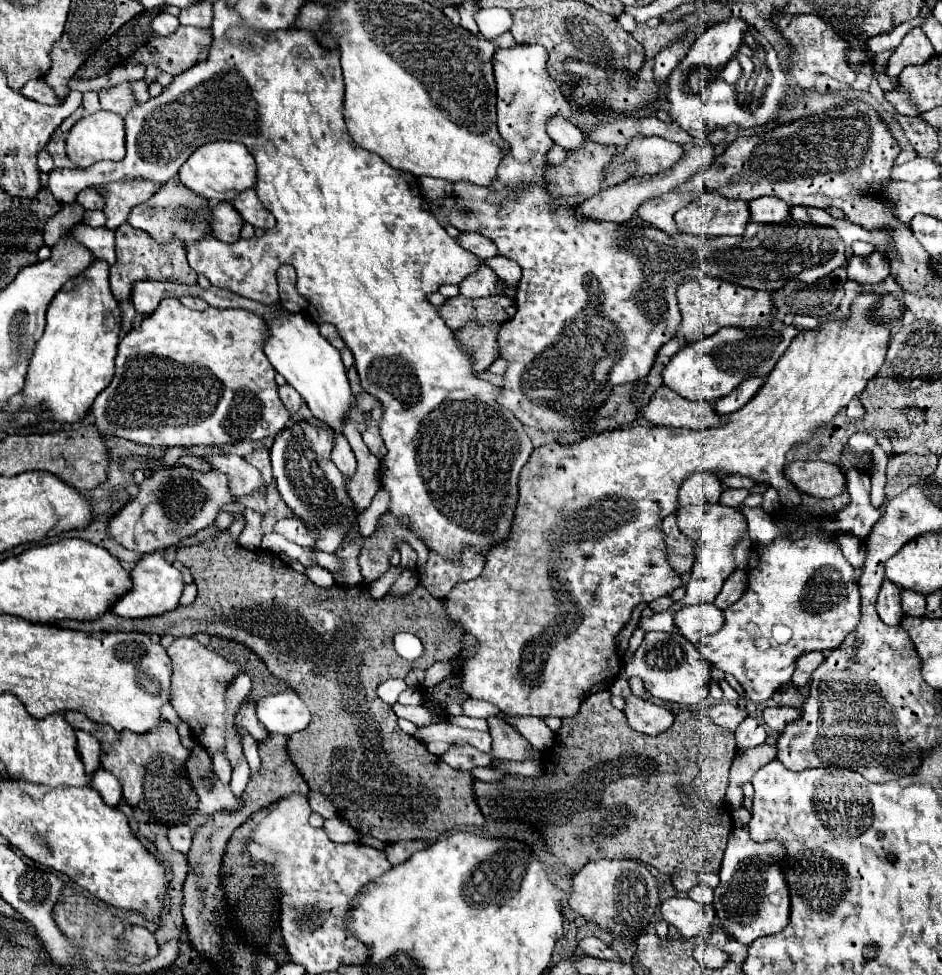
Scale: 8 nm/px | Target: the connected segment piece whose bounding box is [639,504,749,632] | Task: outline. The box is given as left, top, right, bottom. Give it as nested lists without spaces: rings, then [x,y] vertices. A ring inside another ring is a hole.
[[[701,504],[701,506],[679,508],[677,510],[677,524],[683,530],[683,534],[687,534],[693,542],[697,542],[697,548],[695,548],[697,552],[695,552],[695,560],[689,584],[687,584],[687,594],[679,602],[673,602],[669,610],[657,612],[651,618],[641,618],[639,626],[645,628],[647,632],[651,632],[651,630],[673,632],[675,630],[673,618],[681,608],[691,606],[691,604],[701,604],[701,602],[713,602],[717,598],[717,594],[721,592],[723,582],[736,569],[731,552],[735,550],[737,542],[747,538],[747,532],[749,532],[743,512],[739,512],[737,508],[731,508],[731,506],[721,506],[721,504]]]

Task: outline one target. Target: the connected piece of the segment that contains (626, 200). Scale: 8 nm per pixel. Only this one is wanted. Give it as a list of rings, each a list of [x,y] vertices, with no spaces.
[[[701,144],[701,146],[693,146],[691,150],[687,150],[683,154],[683,158],[669,170],[653,174],[653,176],[641,176],[641,178],[629,178],[617,186],[609,186],[605,190],[601,190],[597,196],[585,200],[583,204],[577,206],[577,214],[585,216],[585,218],[595,218],[595,220],[609,220],[609,222],[629,222],[629,220],[637,220],[637,208],[639,204],[643,204],[649,198],[661,196],[665,192],[675,190],[677,186],[681,186],[683,182],[687,182],[687,178],[691,178],[691,174],[695,174],[695,170],[703,170],[711,164],[713,158],[717,158],[719,150],[713,144]]]

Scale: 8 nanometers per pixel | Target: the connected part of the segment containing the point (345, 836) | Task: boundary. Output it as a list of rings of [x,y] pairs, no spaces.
[[[333,816],[327,818],[323,824],[323,830],[329,834],[331,840],[335,842],[357,842],[357,832],[347,824],[345,818],[341,816]]]

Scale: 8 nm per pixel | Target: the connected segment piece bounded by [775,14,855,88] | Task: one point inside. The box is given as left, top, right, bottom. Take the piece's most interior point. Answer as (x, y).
(818, 49)

